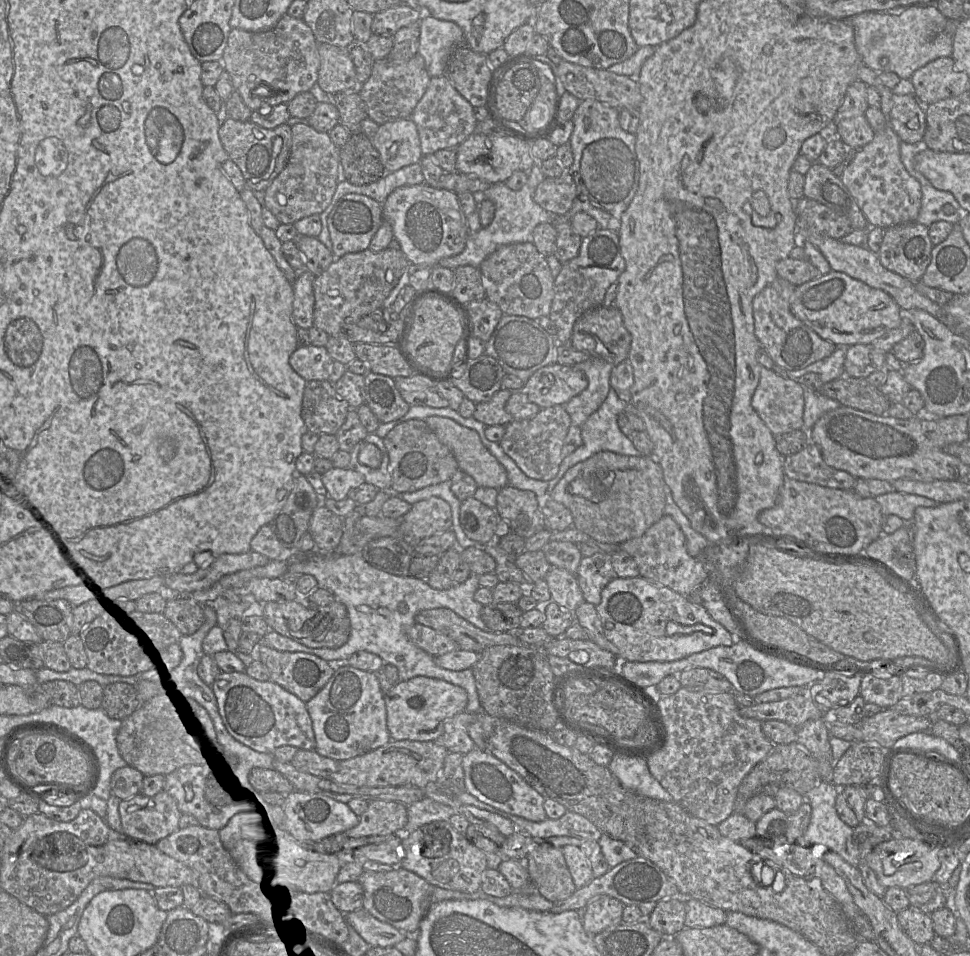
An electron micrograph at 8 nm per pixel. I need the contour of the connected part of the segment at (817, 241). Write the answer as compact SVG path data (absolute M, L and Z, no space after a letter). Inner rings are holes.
M797 216L798 236L801 240L808 241L815 245L827 259L831 270L843 272L850 277L860 280L868 286L880 289L889 294L898 304L904 313L910 313L913 310L921 309L932 314L942 322L945 322L945 314L943 308L938 303L930 300L917 291L913 281L886 269L880 262L877 254L869 250L866 246L854 246L846 244L838 239L819 235L810 229L800 227Z

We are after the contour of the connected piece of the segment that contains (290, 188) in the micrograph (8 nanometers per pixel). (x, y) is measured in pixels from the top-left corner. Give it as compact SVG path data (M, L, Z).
M295 124L291 127L288 162L264 191L264 206L281 224L294 224L305 217L320 215L330 204L342 180L340 148L331 141L328 133L317 132L308 125Z

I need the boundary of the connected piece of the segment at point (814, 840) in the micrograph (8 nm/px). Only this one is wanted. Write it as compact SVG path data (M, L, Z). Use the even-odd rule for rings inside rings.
M822 781L804 796L812 812L802 841L797 843L806 848L816 844L824 845L849 864L858 867L860 851L852 841L854 828L844 823L836 811L839 791L832 782Z

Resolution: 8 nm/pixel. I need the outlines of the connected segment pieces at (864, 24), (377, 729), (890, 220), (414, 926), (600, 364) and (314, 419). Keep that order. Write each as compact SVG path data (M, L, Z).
M919 4L905 7L900 14L863 12L843 19L854 29L855 46L862 63L876 72L890 71L911 81L913 73L940 57L952 55L948 19L935 7Z
M348 664L334 671L325 686L308 702L317 751L336 761L375 750L390 740L387 729L384 694L376 673L357 669Z
M883 83L875 88L881 97L880 110L887 119L883 130L875 132L873 140L855 151L853 161L845 168L840 179L855 198L870 227L888 229L906 223L917 223L922 204L919 182L905 169L900 158L901 140L889 124L894 91Z
M402 867L390 872L364 871L358 882L364 890L363 908L378 920L407 933L407 936L418 933L422 919L432 906L433 887L438 887Z
M590 358L571 367L582 371L588 380L586 389L564 404L571 424L581 427L606 399L611 389L610 374L614 366L601 359Z
M329 380L306 383L302 398L301 416L308 431L318 435L336 435L346 420L350 406Z

